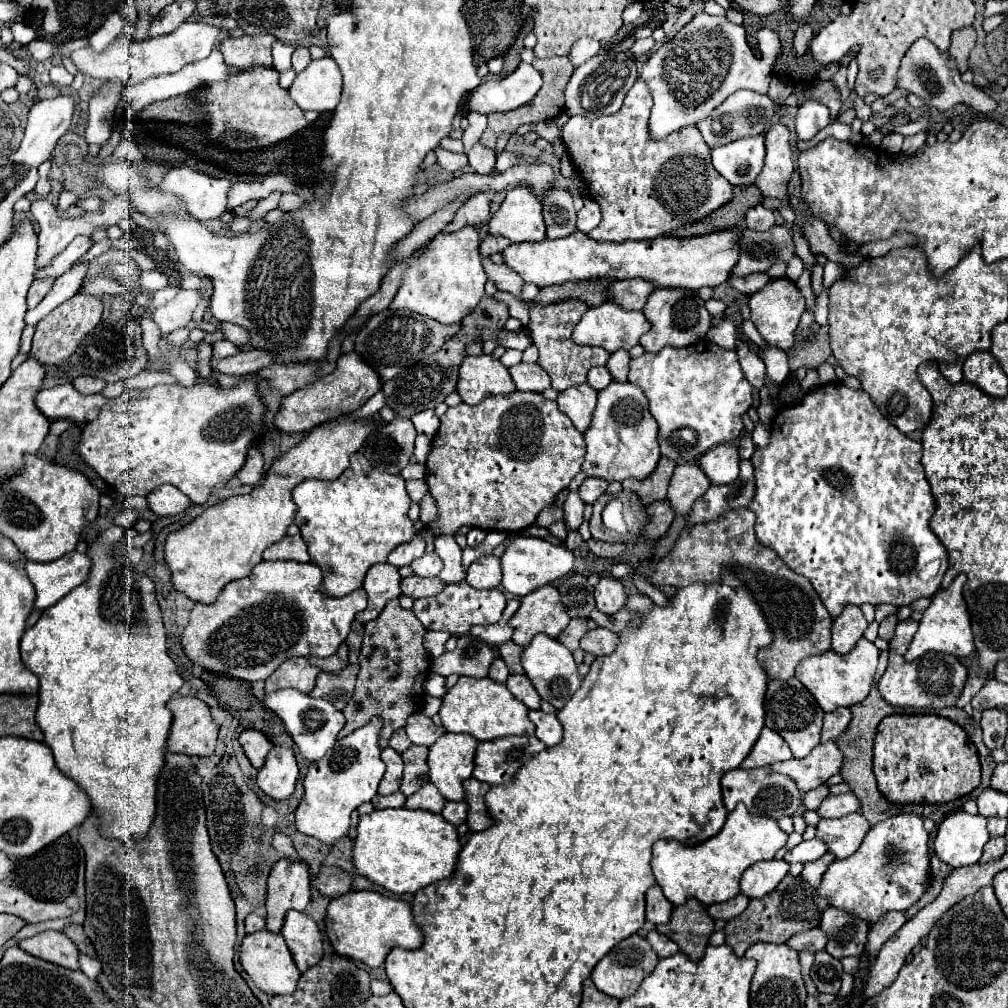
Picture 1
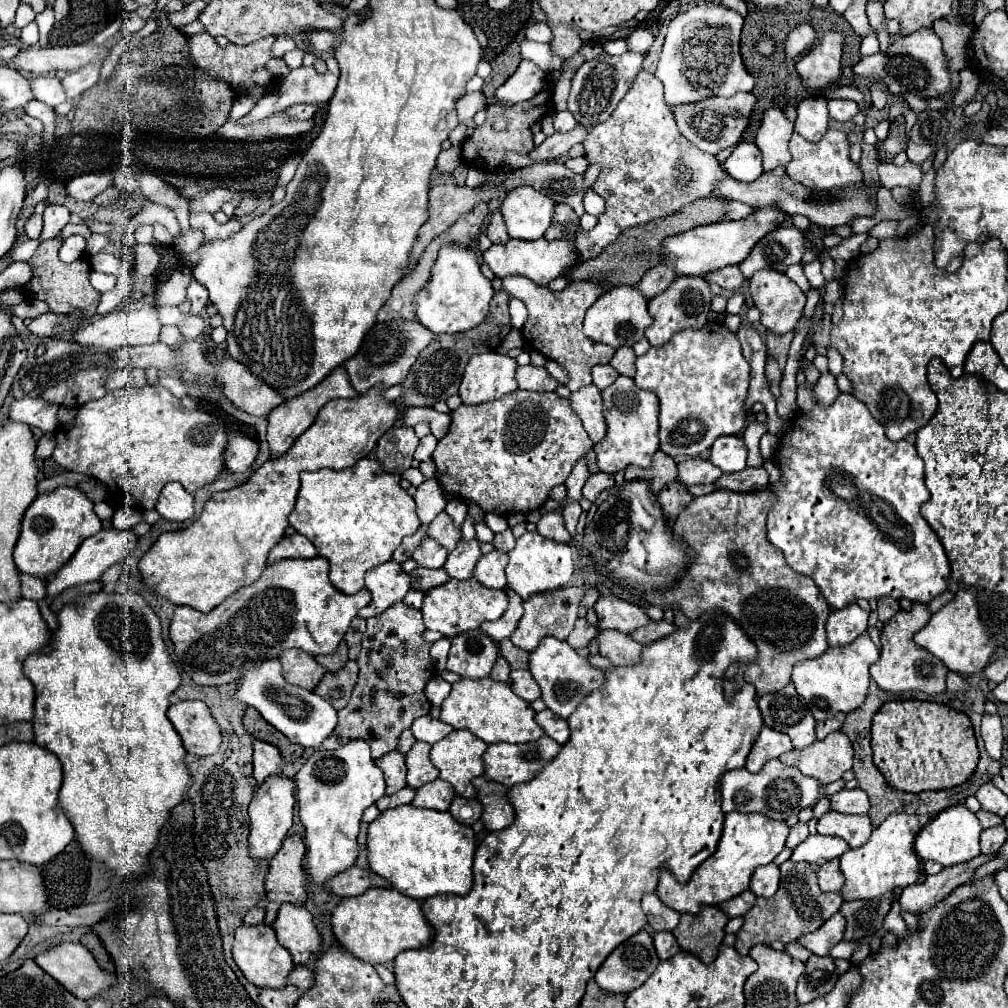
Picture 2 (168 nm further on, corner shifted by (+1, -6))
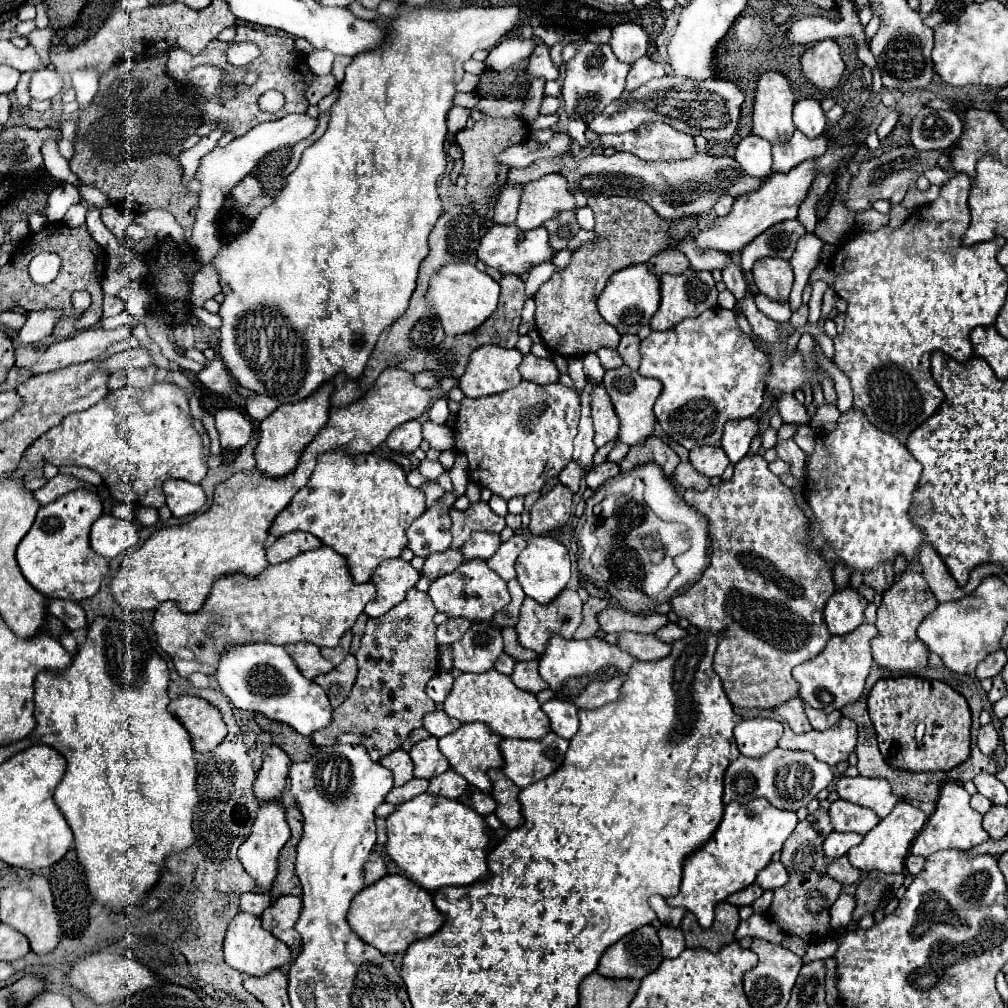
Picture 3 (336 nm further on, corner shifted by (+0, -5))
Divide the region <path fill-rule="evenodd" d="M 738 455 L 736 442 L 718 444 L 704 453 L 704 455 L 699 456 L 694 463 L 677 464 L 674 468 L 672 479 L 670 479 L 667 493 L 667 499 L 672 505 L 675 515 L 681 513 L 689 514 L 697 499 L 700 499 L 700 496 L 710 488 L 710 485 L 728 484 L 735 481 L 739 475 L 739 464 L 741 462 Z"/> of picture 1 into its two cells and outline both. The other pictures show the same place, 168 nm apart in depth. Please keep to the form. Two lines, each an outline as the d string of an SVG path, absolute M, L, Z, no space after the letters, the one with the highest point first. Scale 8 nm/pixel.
M737 443L718 444L712 447L704 455L697 458L701 471L705 472L711 485L728 484L735 481L739 475L739 464Z
M697 461L677 464L668 487L667 499L676 514L689 514L697 499L710 488L711 482Z

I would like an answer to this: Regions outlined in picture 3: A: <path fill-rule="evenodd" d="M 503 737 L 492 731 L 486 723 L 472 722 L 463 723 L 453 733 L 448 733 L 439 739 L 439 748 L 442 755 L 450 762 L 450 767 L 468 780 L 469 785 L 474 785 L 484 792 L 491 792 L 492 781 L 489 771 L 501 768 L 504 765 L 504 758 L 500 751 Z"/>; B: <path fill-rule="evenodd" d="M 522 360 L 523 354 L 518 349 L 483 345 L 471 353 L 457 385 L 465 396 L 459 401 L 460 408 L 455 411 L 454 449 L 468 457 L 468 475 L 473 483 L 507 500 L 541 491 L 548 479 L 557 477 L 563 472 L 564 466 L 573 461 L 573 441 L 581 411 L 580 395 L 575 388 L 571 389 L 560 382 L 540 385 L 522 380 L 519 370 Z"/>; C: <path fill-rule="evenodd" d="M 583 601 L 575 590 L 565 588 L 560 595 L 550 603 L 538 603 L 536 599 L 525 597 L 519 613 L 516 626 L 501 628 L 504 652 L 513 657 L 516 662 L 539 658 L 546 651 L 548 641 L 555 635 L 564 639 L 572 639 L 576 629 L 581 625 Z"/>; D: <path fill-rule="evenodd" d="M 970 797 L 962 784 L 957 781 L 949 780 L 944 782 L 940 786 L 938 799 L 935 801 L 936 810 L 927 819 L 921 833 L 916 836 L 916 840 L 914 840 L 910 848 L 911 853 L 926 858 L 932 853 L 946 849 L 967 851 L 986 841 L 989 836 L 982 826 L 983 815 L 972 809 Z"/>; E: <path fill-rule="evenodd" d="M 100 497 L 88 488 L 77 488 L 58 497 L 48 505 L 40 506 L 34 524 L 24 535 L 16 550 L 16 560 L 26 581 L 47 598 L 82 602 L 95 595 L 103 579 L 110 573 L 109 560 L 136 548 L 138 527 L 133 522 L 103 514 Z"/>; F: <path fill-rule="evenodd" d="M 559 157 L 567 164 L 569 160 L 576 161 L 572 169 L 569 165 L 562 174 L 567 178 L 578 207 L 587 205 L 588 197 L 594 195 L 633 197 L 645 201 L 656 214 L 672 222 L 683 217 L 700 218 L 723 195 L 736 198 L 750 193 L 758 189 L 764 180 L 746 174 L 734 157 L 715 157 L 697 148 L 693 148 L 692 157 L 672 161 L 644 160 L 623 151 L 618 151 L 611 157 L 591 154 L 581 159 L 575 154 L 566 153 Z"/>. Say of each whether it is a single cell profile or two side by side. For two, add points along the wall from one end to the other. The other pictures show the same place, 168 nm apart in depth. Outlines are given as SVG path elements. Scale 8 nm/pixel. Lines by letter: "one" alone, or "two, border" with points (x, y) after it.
A: one
B: two, border (523, 380), (516, 386), (501, 392), (477, 397), (465, 396)
C: two, border (515, 626), (518, 641), (526, 648), (530, 648), (538, 656)
D: one
E: two, border (102, 513), (89, 528), (88, 542), (95, 552), (108, 560)
F: one

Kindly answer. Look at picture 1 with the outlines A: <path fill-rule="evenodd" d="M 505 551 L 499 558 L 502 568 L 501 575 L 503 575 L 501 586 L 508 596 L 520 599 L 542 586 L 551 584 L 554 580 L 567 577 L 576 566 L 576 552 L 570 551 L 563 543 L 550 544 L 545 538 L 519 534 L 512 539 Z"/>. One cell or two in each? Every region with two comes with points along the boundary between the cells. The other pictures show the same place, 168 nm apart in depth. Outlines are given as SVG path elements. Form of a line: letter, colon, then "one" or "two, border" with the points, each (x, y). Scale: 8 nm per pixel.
A: one

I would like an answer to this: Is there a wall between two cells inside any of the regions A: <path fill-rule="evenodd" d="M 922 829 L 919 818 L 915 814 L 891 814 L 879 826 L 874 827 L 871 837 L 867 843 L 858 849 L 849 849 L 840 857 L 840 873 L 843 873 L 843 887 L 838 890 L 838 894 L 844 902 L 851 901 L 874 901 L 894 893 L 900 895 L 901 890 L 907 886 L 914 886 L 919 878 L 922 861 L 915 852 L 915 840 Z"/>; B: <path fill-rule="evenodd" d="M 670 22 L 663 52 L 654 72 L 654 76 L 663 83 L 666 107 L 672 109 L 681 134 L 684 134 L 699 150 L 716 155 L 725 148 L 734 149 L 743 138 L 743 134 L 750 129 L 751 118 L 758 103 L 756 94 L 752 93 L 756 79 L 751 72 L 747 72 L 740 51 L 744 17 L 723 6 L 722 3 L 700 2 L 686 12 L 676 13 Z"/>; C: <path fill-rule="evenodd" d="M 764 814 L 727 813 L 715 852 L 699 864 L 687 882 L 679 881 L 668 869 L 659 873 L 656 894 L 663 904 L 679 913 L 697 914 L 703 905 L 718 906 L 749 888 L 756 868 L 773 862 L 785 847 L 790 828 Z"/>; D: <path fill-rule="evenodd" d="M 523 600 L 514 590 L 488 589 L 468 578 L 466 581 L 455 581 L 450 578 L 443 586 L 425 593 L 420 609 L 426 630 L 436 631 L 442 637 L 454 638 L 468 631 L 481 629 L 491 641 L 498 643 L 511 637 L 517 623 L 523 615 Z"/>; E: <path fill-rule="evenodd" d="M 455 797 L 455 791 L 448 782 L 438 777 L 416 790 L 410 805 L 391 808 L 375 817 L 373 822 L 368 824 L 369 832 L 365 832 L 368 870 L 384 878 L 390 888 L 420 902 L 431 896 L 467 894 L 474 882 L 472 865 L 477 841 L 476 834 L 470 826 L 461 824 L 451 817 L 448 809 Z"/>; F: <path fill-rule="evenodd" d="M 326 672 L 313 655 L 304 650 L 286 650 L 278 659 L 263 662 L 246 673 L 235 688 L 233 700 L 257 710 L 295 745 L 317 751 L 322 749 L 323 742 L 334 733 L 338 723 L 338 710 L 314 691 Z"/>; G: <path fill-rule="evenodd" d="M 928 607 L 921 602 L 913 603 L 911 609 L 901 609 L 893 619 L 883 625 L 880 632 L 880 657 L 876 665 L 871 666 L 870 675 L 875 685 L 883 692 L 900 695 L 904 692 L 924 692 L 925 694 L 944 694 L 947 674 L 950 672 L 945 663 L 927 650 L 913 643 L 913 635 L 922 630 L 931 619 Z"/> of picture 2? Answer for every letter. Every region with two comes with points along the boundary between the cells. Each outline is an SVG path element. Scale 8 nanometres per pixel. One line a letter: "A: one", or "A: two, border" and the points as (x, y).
A: one
B: two, border (751, 92), (738, 91), (729, 97), (707, 97), (694, 104), (679, 105), (672, 109)
C: one
D: two, border (506, 589), (507, 607), (505, 611), (497, 619), (485, 621), (480, 628)
E: two, border (409, 805), (428, 807), (447, 811)
F: two, border (278, 658), (282, 676), (289, 683), (313, 691)
G: one

